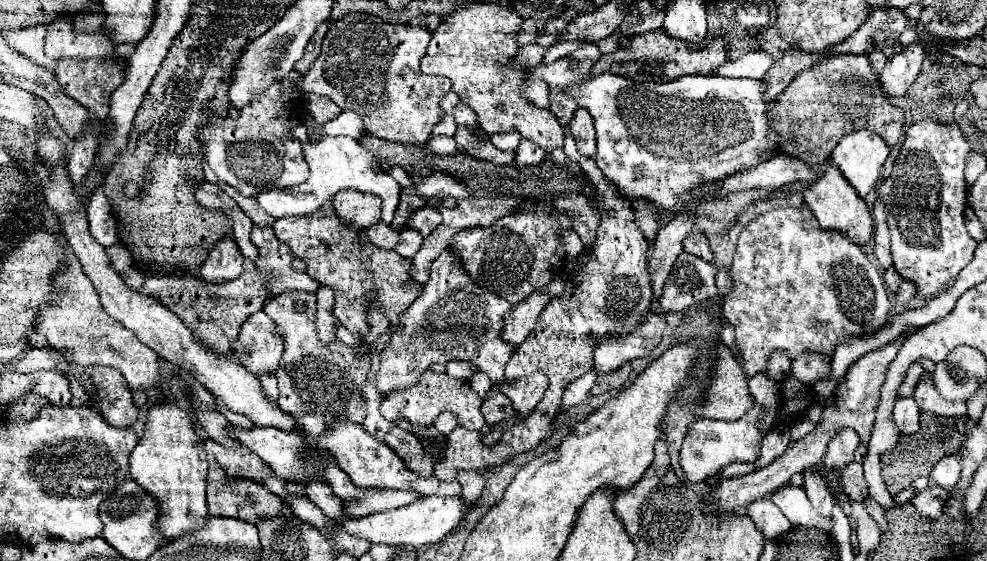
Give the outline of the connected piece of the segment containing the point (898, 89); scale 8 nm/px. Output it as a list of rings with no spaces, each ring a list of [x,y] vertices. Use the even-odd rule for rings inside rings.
[[[911,43],[901,53],[887,59],[885,69],[879,75],[879,83],[889,95],[905,95],[909,85],[921,73],[921,65],[925,59],[925,47],[921,43]]]

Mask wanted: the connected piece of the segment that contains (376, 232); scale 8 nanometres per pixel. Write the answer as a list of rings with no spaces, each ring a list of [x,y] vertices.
[[[377,223],[373,227],[367,227],[365,233],[369,235],[369,241],[373,241],[373,245],[383,247],[383,249],[393,249],[399,241],[399,231],[393,229],[391,225],[385,225],[385,223]]]

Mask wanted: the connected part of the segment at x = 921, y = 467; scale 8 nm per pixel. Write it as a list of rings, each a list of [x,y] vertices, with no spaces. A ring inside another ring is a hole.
[[[921,413],[920,429],[912,435],[902,434],[896,447],[881,459],[883,481],[891,495],[897,495],[897,489],[907,489],[917,475],[929,475],[937,459],[953,455],[961,449],[965,439],[965,417],[939,417],[935,413]],[[931,455],[931,457],[927,457]]]

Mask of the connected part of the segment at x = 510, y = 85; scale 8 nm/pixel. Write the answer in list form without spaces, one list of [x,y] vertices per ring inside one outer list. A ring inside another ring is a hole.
[[[475,3],[463,7],[441,21],[433,33],[427,55],[421,61],[421,71],[449,77],[453,83],[453,93],[457,93],[459,101],[477,113],[477,123],[487,135],[517,129],[523,139],[529,139],[551,153],[553,149],[563,147],[563,129],[557,117],[547,109],[531,105],[521,95],[521,81],[525,77],[521,71],[509,77],[501,73],[503,63],[507,63],[507,59],[519,49],[515,43],[515,33],[519,31],[521,21],[523,19],[515,11],[499,5],[495,7],[493,3]]]

